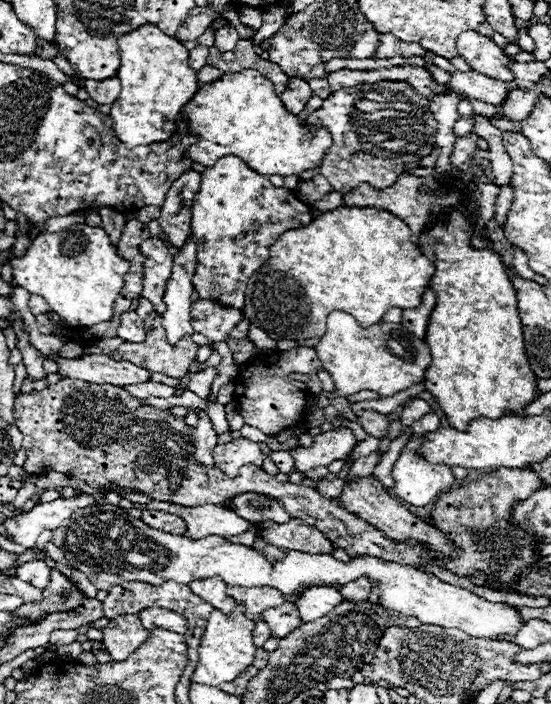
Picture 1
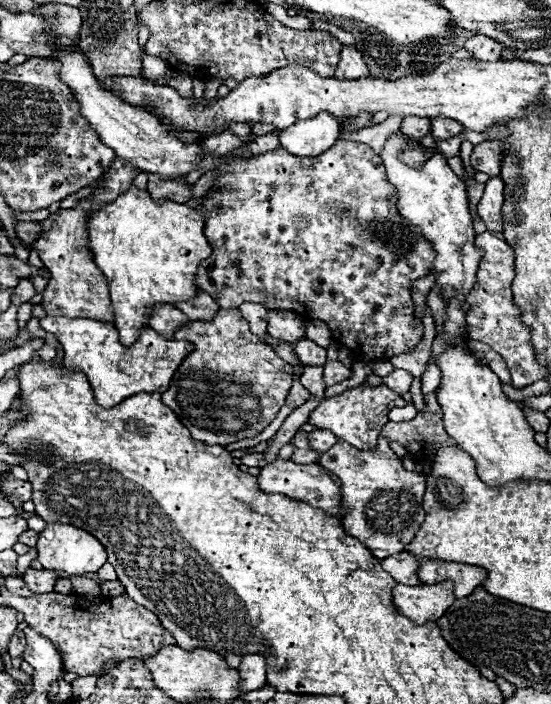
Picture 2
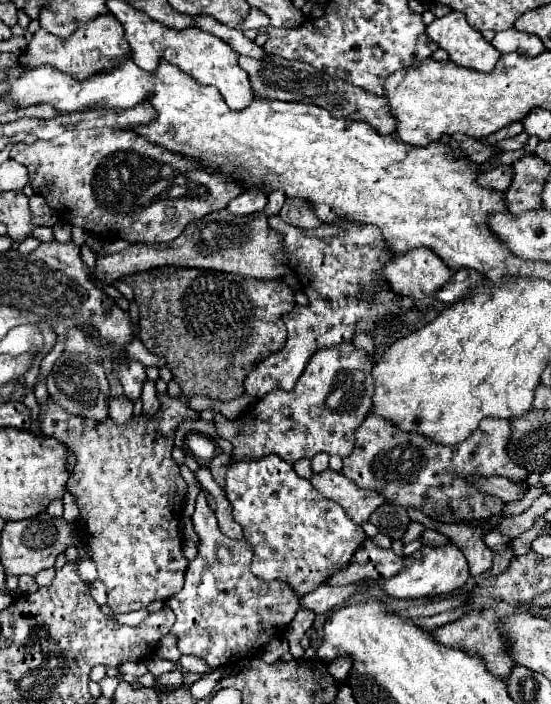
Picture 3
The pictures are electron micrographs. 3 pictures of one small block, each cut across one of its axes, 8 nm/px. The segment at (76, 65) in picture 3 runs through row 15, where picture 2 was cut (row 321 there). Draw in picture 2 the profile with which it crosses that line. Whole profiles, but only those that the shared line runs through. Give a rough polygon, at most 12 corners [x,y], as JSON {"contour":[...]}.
{"contour":[[116,158],[78,208],[38,222],[48,316],[114,320],[86,218],[140,170]]}

